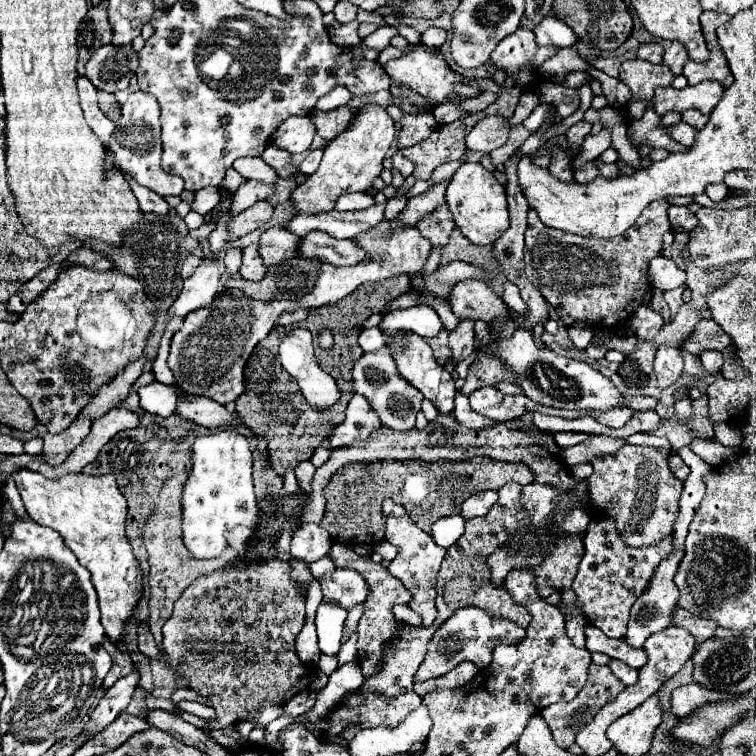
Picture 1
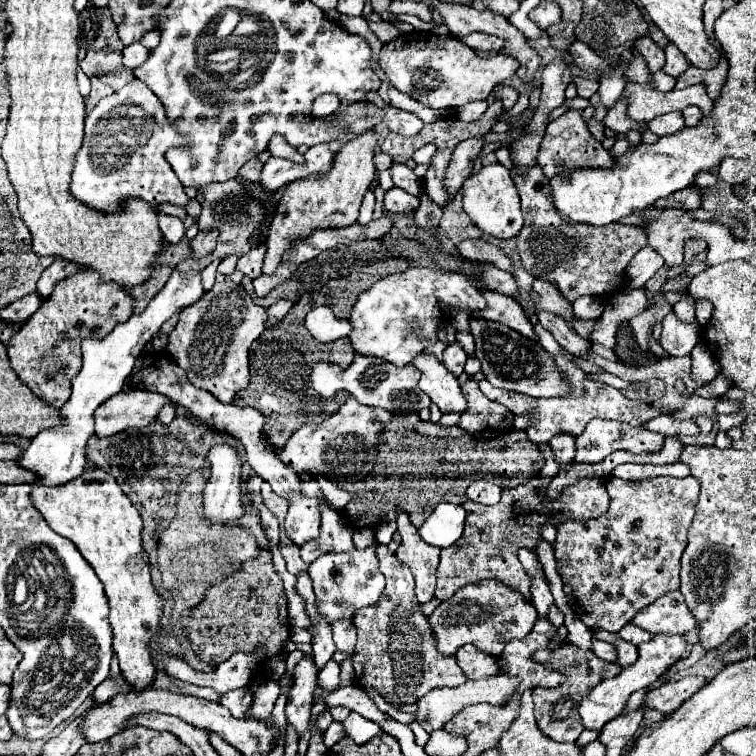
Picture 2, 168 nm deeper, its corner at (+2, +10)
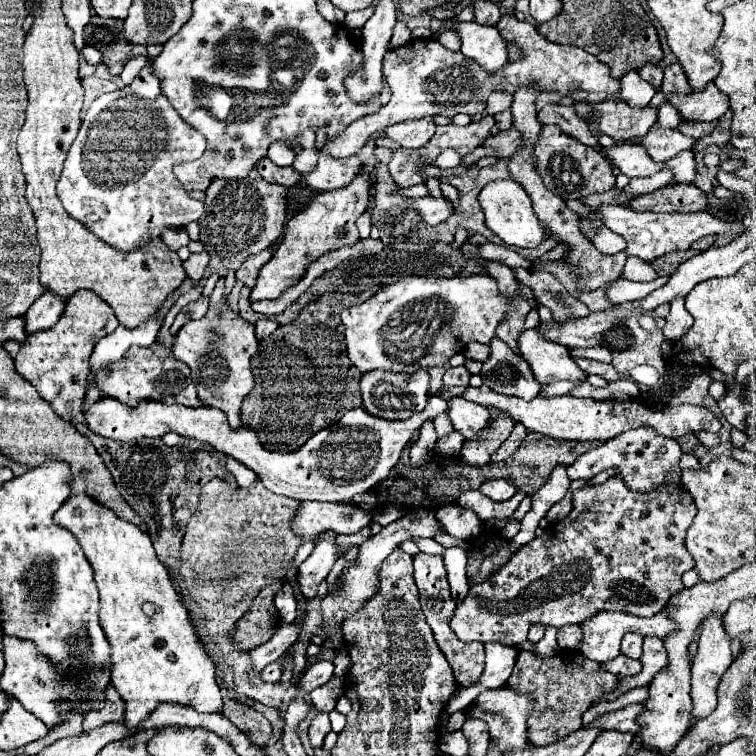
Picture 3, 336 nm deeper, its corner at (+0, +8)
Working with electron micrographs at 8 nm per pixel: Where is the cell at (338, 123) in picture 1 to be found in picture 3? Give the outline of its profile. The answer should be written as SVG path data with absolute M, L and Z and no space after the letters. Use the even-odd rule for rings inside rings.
M426 117L426 119L418 119L418 121L404 121L404 123L392 125L386 129L386 135L390 139L398 141L402 147L420 149L430 141L434 131L436 131L434 119Z

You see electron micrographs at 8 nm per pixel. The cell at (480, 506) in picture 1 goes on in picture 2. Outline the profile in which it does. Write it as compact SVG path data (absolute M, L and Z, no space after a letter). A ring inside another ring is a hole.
M476 481L466 489L466 495L470 501L480 503L480 505L494 505L500 501L502 489L492 485L490 481Z

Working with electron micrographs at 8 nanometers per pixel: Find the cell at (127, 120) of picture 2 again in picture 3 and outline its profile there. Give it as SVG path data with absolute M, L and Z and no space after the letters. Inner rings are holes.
M148 63L132 81L132 85L120 91L104 93L90 105L80 125L78 137L64 161L64 169L58 181L58 197L66 213L72 219L80 221L84 227L88 227L88 231L92 231L98 239L122 253L134 251L150 239L162 237L164 229L186 227L188 223L200 219L200 215L204 213L204 203L188 195L188 191L174 175L172 167L178 163L197 160L204 151L204 135L192 129L184 119L180 119L170 101L164 97L152 63Z

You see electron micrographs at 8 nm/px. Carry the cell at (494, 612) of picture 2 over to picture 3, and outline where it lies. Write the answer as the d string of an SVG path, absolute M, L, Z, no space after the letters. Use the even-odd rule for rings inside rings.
M610 477L602 485L582 487L574 493L574 509L570 515L558 521L558 533L554 527L544 529L544 533L526 543L514 559L494 575L494 579L472 585L464 603L456 607L450 627L458 639L468 643L496 641L516 647L526 641L532 623L564 627L570 623L582 623L606 609L626 611L638 617L656 615L670 595L684 589L682 575L694 567L694 559L684 545L694 515L696 507L694 501L690 501L690 493L676 485L664 485L660 491L648 495L630 491L616 477Z

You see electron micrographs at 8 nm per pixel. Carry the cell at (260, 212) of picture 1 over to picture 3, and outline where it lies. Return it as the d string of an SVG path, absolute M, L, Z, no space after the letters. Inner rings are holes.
M198 253L198 255L190 255L190 259L184 263L184 271L188 275L188 279L192 279L192 283L196 285L202 275L204 275L204 269L208 265L208 253Z

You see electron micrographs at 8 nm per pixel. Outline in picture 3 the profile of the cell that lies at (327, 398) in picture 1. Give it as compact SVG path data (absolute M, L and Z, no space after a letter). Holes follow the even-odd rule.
M420 369L416 375L394 373L394 371L372 371L362 375L360 381L364 409L380 419L408 419L414 413L422 411L428 403L428 389L430 389L430 375L426 369Z

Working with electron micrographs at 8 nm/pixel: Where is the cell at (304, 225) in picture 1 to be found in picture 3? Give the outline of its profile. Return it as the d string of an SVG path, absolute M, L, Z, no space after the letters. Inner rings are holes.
M434 197L408 199L408 205L412 209L416 209L424 217L424 221L430 223L430 225L438 225L454 213L454 205L444 197L438 197L438 199L434 199Z

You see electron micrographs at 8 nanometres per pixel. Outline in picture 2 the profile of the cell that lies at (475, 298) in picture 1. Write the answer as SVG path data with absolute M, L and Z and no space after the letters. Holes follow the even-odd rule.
M480 289L480 293L484 293L484 301L486 301L486 309L480 309L482 319L504 323L504 325L516 329L520 335L538 341L534 335L532 323L526 319L524 309L520 307L520 303L516 299L504 297L502 293L496 293L490 289Z

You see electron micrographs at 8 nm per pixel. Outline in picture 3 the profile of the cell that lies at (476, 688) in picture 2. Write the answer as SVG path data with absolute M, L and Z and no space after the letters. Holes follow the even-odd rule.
M498 687L498 689L488 689L484 693L478 695L478 699L470 705L468 709L468 717L476 717L476 719L484 719L490 725L490 735L496 741L498 751L504 755L506 751L512 749L526 749L532 747L528 743L528 735L526 735L526 719L532 711L532 701L528 695L518 693L514 689L506 689L506 687Z

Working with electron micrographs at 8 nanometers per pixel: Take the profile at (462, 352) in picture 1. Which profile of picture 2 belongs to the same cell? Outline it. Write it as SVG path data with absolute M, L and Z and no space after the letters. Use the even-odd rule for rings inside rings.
M450 343L444 349L444 359L442 363L446 365L448 371L452 371L454 375L460 375L464 371L464 363L466 363L466 351L458 345L458 343Z

